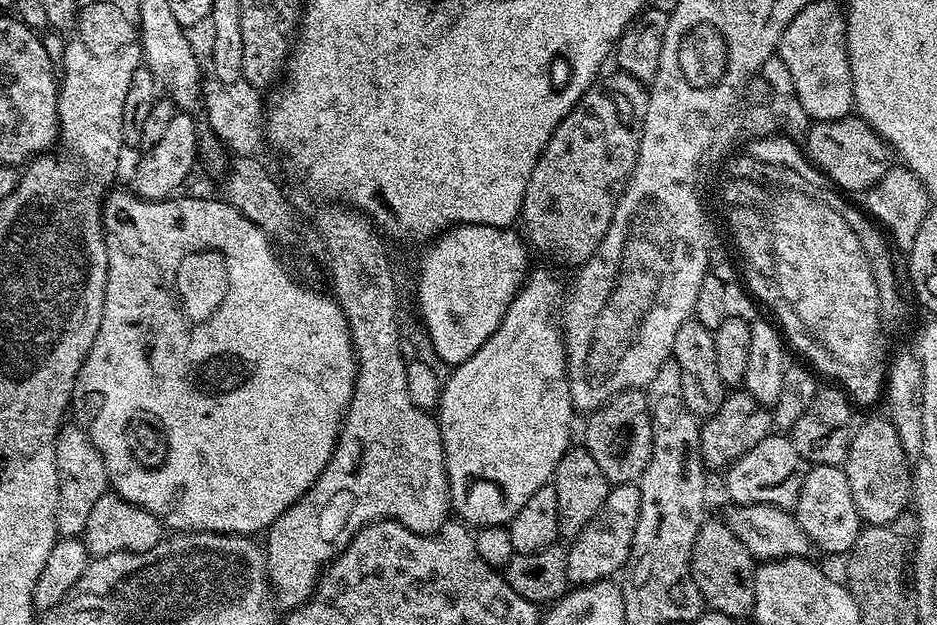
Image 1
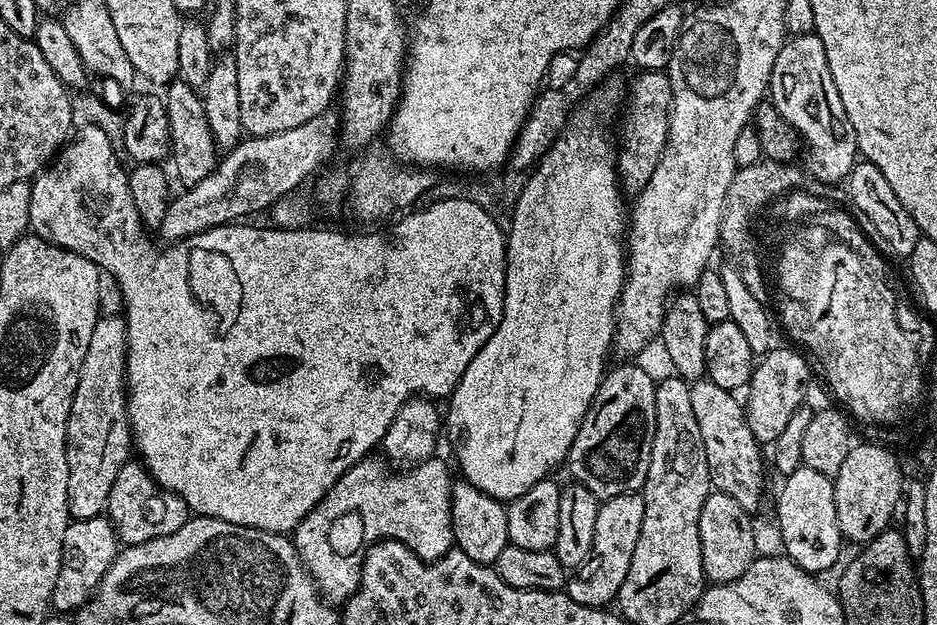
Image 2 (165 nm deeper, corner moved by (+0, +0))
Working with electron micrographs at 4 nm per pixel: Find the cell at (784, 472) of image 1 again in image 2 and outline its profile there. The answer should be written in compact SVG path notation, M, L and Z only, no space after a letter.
M707 378L695 381L691 390L690 402L694 402L694 418L698 418L698 430L702 430L713 489L730 494L738 506L750 514L755 513L755 508L760 504L760 495L764 492L766 460L760 457L762 445L750 430L745 405L741 401L739 404L733 393L722 390L722 386L714 386L714 382Z

